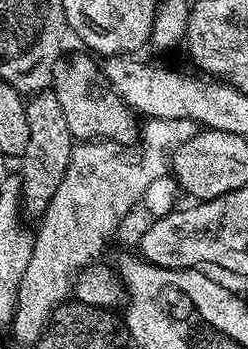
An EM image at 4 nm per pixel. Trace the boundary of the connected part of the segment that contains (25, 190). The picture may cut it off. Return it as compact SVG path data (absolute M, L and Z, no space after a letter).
M44 89L34 94L26 103L28 112L28 148L24 148L20 159L20 177L22 180L22 196L20 206L34 220L41 219L48 208L52 196L56 196L56 188L60 188L60 180L64 180L64 172L68 168L68 160L72 156L76 139L68 130L64 120L64 111L52 89Z

